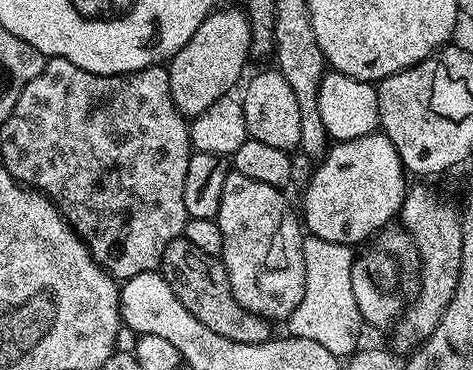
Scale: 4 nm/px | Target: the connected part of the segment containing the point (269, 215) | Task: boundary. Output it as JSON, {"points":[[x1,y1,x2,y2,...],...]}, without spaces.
{"points":[[230,170,227,181,223,181,223,197,219,197,219,213,216,218,219,229,223,232,223,253,219,258,225,264,225,272,229,278,231,293,235,297,235,301,239,301,239,305,243,305,243,309,255,313,260,319,268,319,270,321,276,321,276,319,288,320,292,311,299,305,299,301,303,299,304,293,305,265,303,241,305,235,303,234,303,223,295,210,294,204,293,207,289,204,289,199,285,194,286,192,280,187,263,185,263,181,251,181,251,177,243,177,243,173]]}

